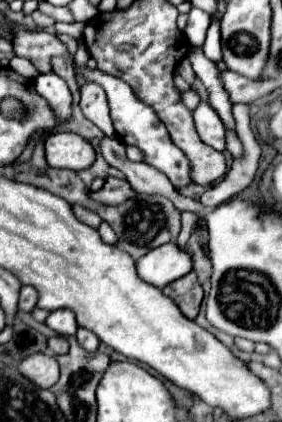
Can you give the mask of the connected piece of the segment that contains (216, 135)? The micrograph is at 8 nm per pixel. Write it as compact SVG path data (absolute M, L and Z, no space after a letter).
M201 100L193 112L193 118L195 118L195 128L201 136L201 140L205 140L205 144L209 144L217 150L223 150L225 148L225 126L223 126L219 114L211 108L211 104Z

